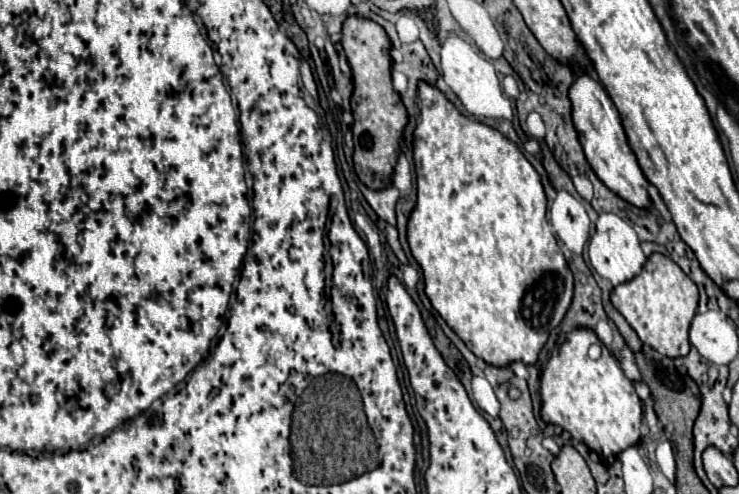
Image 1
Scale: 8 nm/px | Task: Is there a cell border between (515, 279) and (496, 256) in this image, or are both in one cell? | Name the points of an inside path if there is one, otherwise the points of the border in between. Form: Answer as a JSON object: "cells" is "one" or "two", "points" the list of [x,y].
{"cells":"one","points":[[503,269]]}

